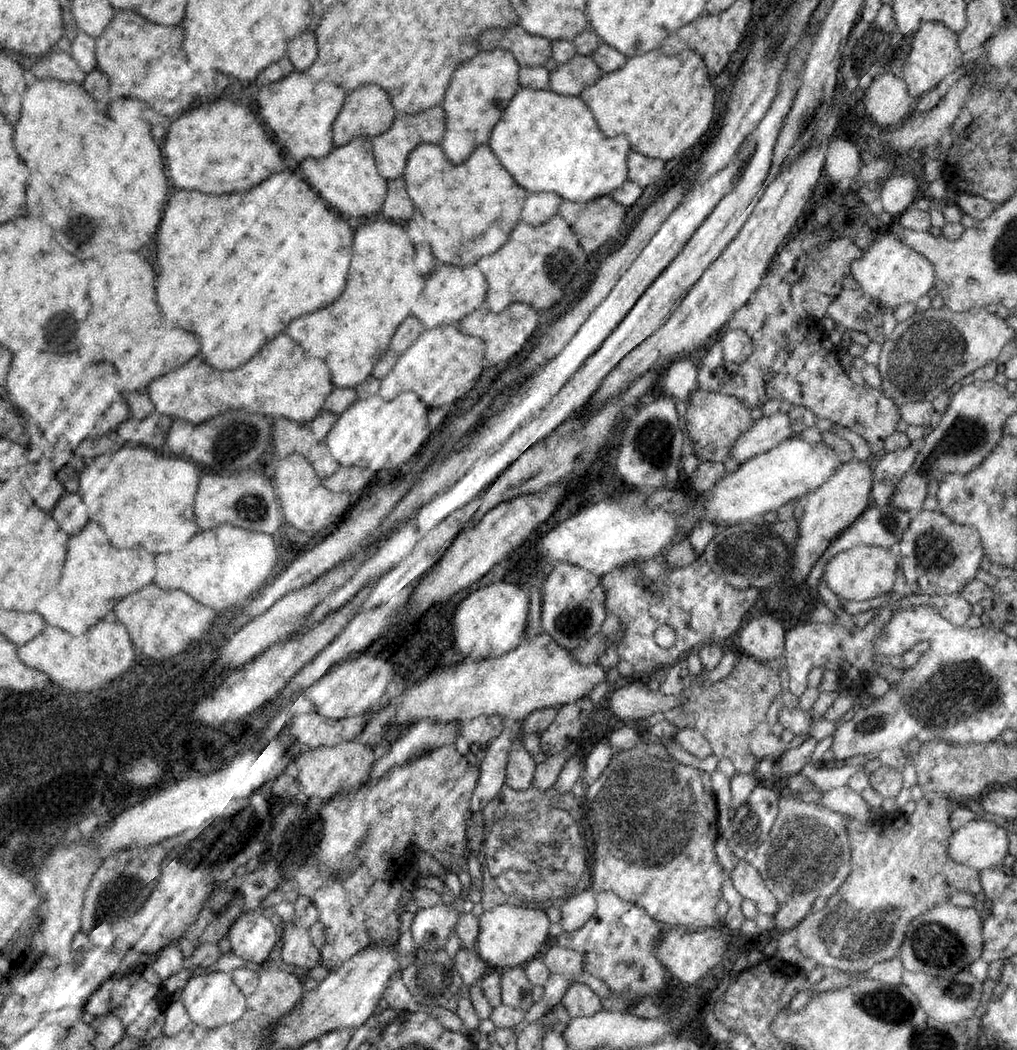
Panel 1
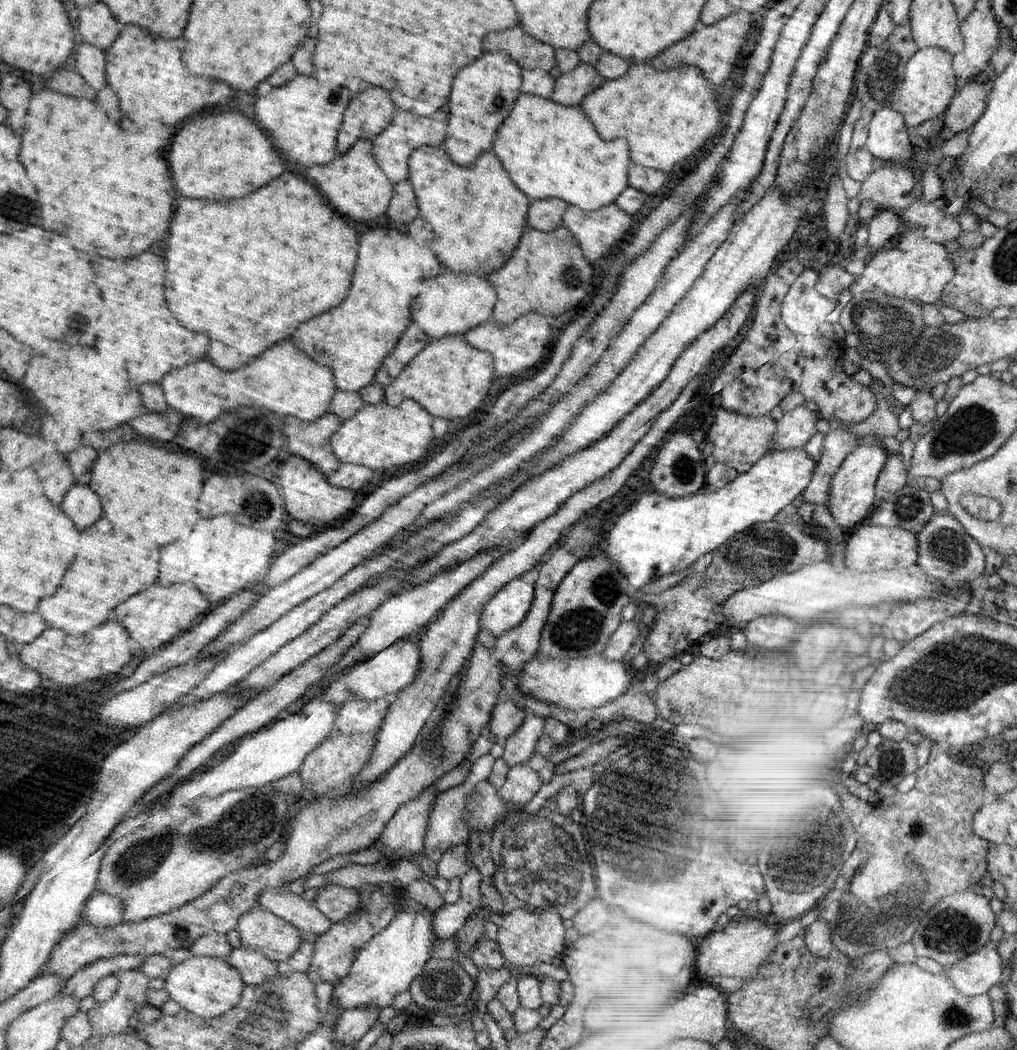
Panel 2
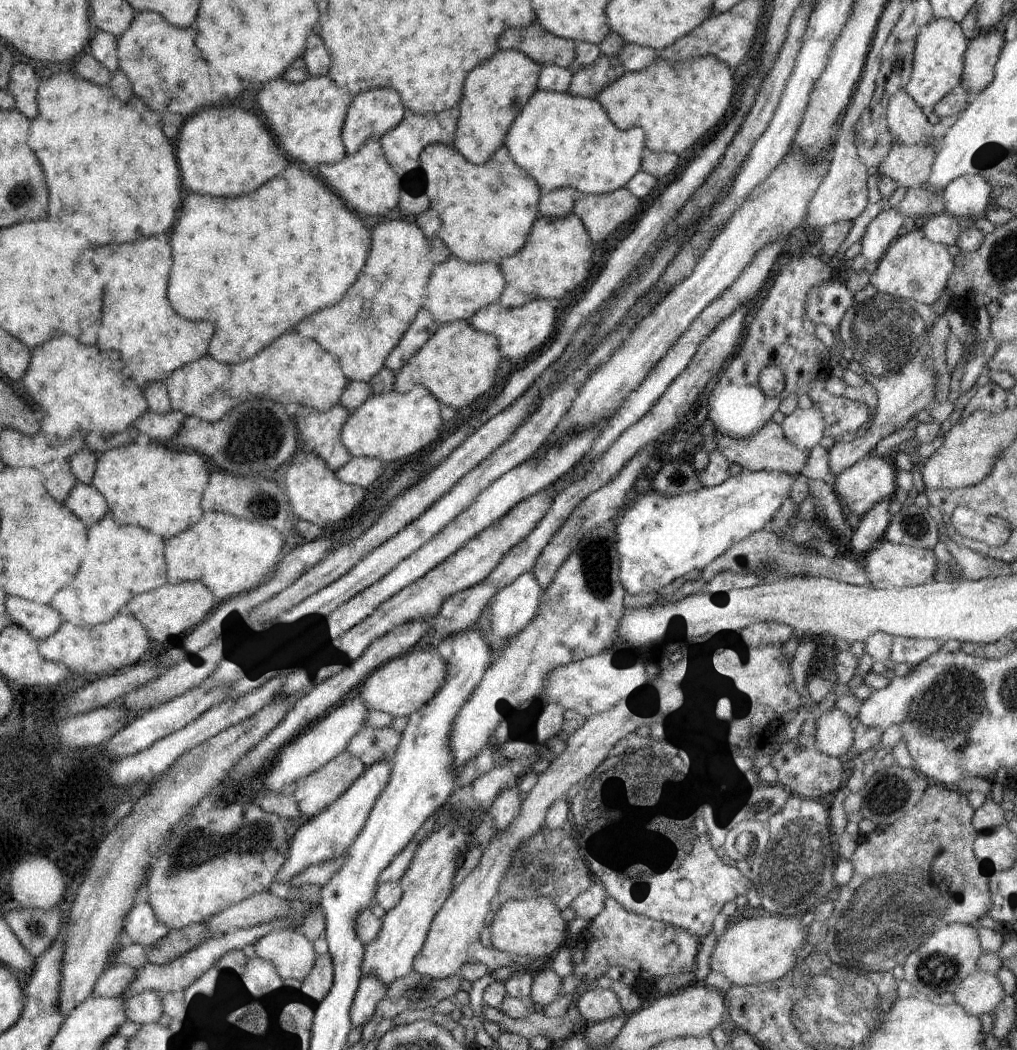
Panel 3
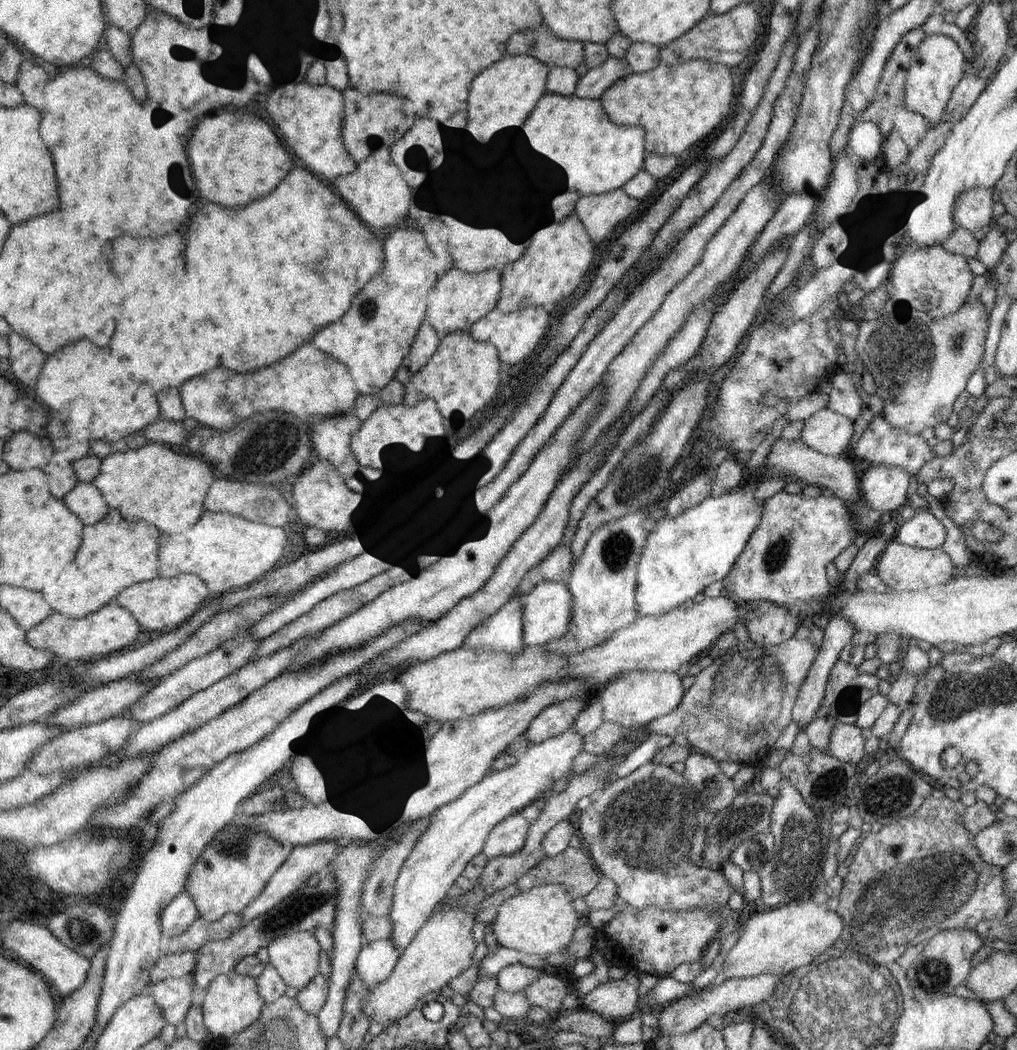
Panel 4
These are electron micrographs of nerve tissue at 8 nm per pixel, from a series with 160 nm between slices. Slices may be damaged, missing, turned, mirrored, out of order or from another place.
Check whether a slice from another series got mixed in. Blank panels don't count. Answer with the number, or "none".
none

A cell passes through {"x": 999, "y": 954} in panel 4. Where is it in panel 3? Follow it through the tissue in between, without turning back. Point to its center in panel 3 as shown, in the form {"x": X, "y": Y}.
{"x": 979, "y": 994}

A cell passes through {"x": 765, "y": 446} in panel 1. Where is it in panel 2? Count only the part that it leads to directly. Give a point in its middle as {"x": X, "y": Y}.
{"x": 795, "y": 429}

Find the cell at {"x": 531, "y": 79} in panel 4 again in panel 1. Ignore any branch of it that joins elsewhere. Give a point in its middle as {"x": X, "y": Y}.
{"x": 483, "y": 87}

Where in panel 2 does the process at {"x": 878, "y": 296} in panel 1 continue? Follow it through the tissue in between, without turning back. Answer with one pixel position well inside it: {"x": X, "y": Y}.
{"x": 917, "y": 269}

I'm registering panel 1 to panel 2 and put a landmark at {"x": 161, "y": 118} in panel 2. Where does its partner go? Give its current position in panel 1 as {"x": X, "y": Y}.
{"x": 159, "y": 111}

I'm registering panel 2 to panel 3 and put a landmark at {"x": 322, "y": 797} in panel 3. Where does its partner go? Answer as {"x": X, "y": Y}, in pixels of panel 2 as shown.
{"x": 334, "y": 778}

